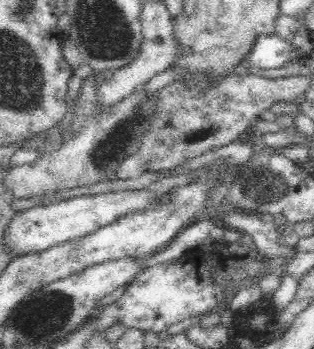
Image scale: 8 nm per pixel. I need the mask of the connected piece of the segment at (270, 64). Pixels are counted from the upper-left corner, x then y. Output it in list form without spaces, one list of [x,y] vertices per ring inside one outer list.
[[[276,33],[261,35],[255,41],[248,59],[256,72],[258,69],[277,69],[287,62],[293,61],[296,50],[287,41],[283,41]]]

